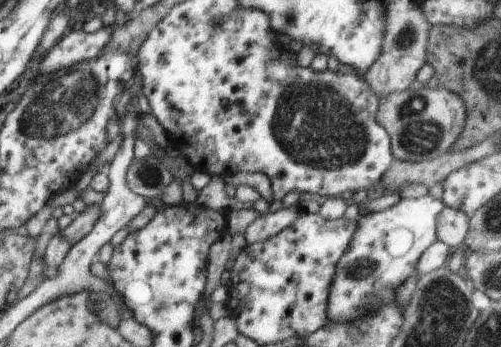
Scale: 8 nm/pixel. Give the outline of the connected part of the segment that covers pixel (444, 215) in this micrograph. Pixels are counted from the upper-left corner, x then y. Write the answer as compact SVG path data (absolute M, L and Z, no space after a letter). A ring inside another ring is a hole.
M445 206L437 219L436 239L453 250L462 247L468 234L469 219L462 211Z

